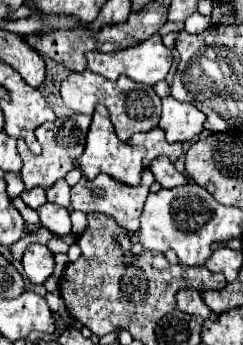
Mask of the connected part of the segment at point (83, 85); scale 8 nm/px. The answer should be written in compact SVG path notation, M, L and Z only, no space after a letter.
M91 71L71 73L61 83L61 99L65 107L69 107L71 111L85 115L93 115L95 105L105 105L111 113L111 121L115 125L119 141L127 141L133 133L149 131L151 127L157 127L161 117L161 97L153 91L153 87L137 83L125 75L121 75L117 81L109 81Z

